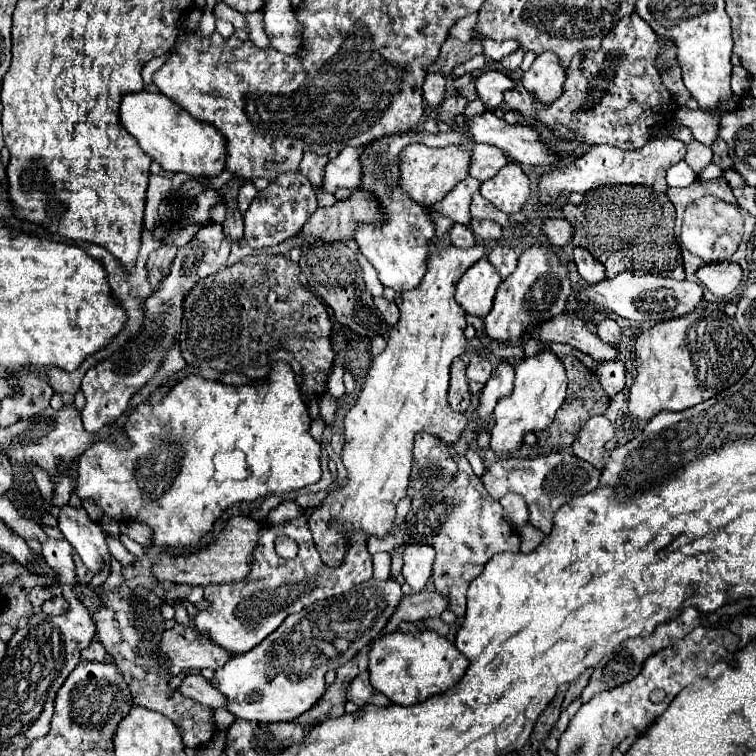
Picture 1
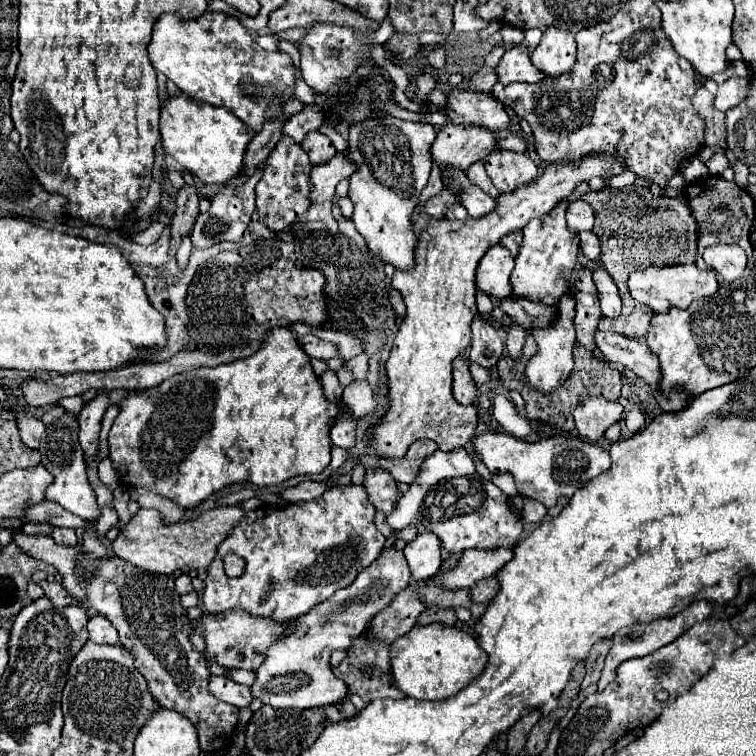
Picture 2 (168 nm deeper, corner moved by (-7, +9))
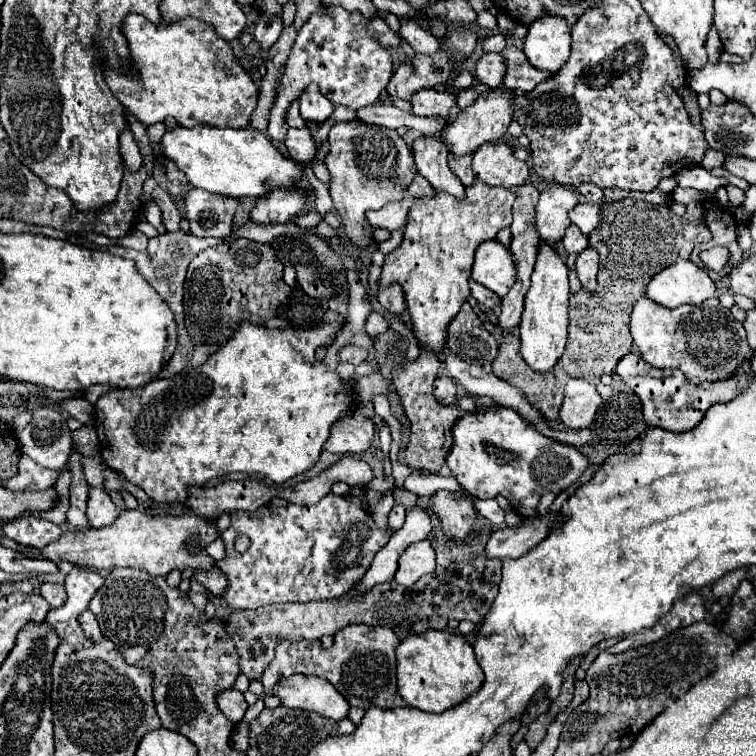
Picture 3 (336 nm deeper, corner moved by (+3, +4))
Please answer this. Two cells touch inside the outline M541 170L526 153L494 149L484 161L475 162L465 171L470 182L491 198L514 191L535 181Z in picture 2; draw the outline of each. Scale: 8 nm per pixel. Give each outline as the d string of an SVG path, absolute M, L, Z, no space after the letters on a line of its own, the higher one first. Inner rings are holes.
M494 149L483 161L486 173L500 193L535 181L541 170L526 153Z
M478 161L475 162L475 164L470 165L465 173L472 184L480 187L480 189L483 192L486 192L491 198L498 198L500 191L496 189L494 184L492 184L492 181L490 181L490 177L488 177L488 174L486 173L483 161Z

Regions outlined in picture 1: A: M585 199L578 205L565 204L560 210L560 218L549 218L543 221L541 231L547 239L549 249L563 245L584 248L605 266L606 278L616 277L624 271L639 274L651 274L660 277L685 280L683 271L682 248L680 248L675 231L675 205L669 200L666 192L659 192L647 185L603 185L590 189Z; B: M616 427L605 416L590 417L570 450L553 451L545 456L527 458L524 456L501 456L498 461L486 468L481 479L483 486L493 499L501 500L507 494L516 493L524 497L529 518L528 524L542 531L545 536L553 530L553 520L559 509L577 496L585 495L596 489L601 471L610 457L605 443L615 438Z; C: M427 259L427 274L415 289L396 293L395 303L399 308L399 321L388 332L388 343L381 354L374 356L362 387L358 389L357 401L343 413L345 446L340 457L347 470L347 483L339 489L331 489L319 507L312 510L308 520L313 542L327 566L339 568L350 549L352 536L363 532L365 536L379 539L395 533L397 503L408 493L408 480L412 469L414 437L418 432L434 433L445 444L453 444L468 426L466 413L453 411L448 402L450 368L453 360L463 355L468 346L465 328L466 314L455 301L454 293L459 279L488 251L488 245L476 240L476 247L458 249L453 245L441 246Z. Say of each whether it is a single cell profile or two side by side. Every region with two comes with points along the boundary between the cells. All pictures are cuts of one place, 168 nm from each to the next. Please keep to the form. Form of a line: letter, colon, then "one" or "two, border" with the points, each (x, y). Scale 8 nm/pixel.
A: two, border (561, 217), (570, 223), (572, 229), (570, 244)
B: two, border (569, 450), (588, 462), (599, 472)
C: one

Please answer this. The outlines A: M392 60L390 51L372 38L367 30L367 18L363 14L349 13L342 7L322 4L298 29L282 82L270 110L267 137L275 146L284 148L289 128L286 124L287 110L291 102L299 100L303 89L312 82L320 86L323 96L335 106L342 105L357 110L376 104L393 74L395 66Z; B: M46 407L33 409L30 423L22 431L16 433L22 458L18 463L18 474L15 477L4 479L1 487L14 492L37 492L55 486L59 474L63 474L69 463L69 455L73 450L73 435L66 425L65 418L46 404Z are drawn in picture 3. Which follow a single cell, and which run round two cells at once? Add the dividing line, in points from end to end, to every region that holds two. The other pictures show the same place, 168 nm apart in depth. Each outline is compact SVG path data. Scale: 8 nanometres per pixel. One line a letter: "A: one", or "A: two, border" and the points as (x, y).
A: one
B: two, border (22, 454), (25, 453), (44, 467), (51, 468), (59, 473)

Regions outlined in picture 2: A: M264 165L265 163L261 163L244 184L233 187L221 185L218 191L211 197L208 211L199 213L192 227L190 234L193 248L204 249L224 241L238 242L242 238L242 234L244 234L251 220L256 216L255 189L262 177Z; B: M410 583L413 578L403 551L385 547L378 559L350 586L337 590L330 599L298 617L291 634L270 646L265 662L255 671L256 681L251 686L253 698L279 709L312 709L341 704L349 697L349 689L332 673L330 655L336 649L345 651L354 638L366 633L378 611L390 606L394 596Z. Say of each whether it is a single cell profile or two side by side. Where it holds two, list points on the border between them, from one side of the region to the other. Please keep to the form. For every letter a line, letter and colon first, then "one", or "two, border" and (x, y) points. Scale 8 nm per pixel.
A: one
B: one

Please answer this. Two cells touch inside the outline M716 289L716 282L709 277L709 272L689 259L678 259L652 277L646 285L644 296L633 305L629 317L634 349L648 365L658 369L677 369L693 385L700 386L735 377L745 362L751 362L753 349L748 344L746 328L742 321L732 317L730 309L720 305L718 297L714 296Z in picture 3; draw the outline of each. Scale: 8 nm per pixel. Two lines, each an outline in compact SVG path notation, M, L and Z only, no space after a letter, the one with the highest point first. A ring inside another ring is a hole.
M678 259L652 277L644 295L654 304L676 309L680 305L701 304L714 296L716 289L716 282L705 268L694 265L689 259Z
M642 296L633 305L633 311L629 317L629 329L633 337L634 349L651 367L677 369L684 373L693 385L712 384L735 377L745 362L751 362L753 349L748 344L743 322L734 319L730 309L725 309L718 300L718 297L712 296L698 305L685 304L676 309L667 309L662 305L654 304L654 301L648 299L647 296Z

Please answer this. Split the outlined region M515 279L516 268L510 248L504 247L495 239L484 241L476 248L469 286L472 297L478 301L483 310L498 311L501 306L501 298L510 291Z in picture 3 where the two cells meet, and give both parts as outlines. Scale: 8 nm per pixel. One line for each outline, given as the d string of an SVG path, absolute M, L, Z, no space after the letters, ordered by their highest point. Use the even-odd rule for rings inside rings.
M491 239L482 242L475 252L471 279L504 297L516 279L516 268L510 248Z
M472 279L469 280L470 292L472 297L478 301L478 304L483 310L498 311L501 306L501 297L496 293L486 289L483 285L475 283Z

